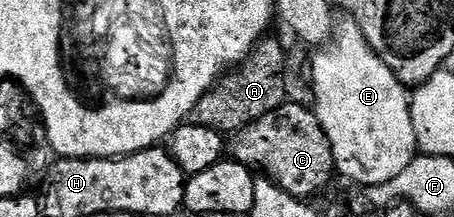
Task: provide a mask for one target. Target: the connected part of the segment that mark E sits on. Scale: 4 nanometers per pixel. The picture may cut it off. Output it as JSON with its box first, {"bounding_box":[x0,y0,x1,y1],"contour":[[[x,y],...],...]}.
{"bounding_box":[311,21,417,188],"contour":[[[346,21],[338,23],[334,37],[311,62],[311,82],[315,85],[313,109],[332,146],[336,171],[340,175],[343,173],[351,182],[360,182],[363,188],[370,188],[391,182],[393,176],[401,176],[401,172],[409,168],[411,161],[417,157],[417,135],[413,132],[408,87],[399,82],[395,73],[375,55],[357,23]]]}

